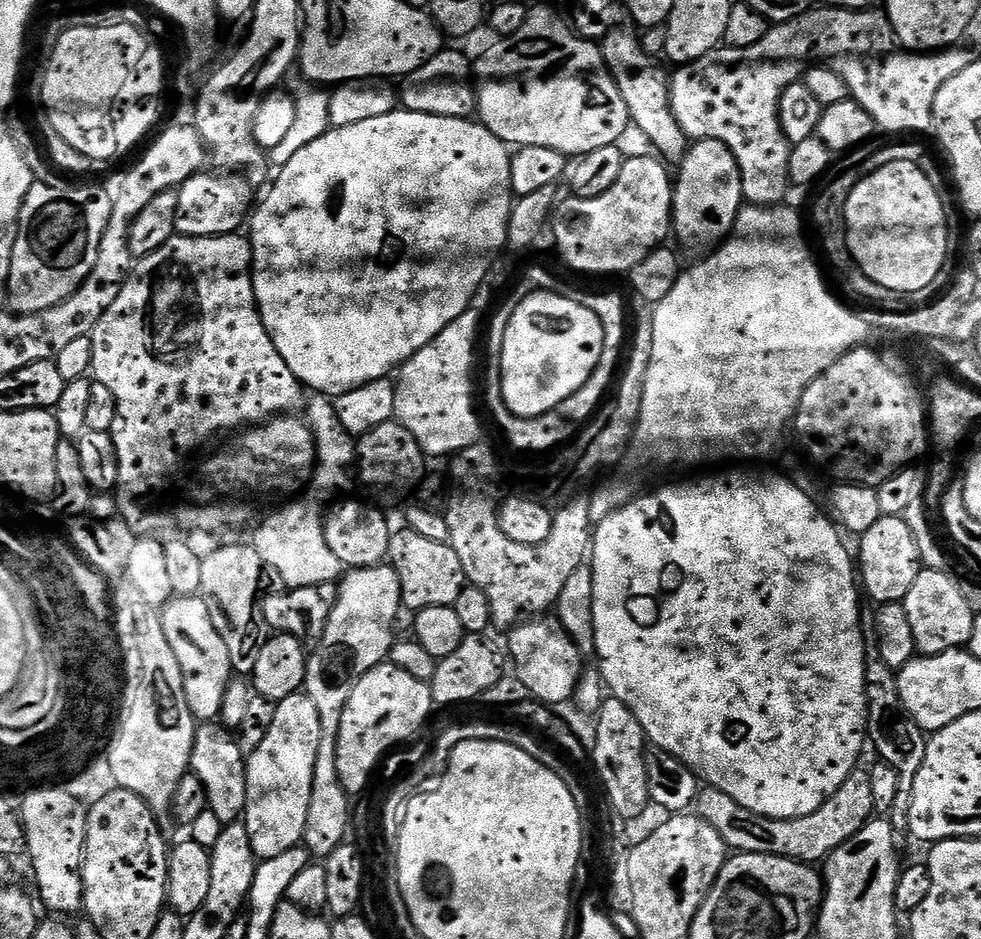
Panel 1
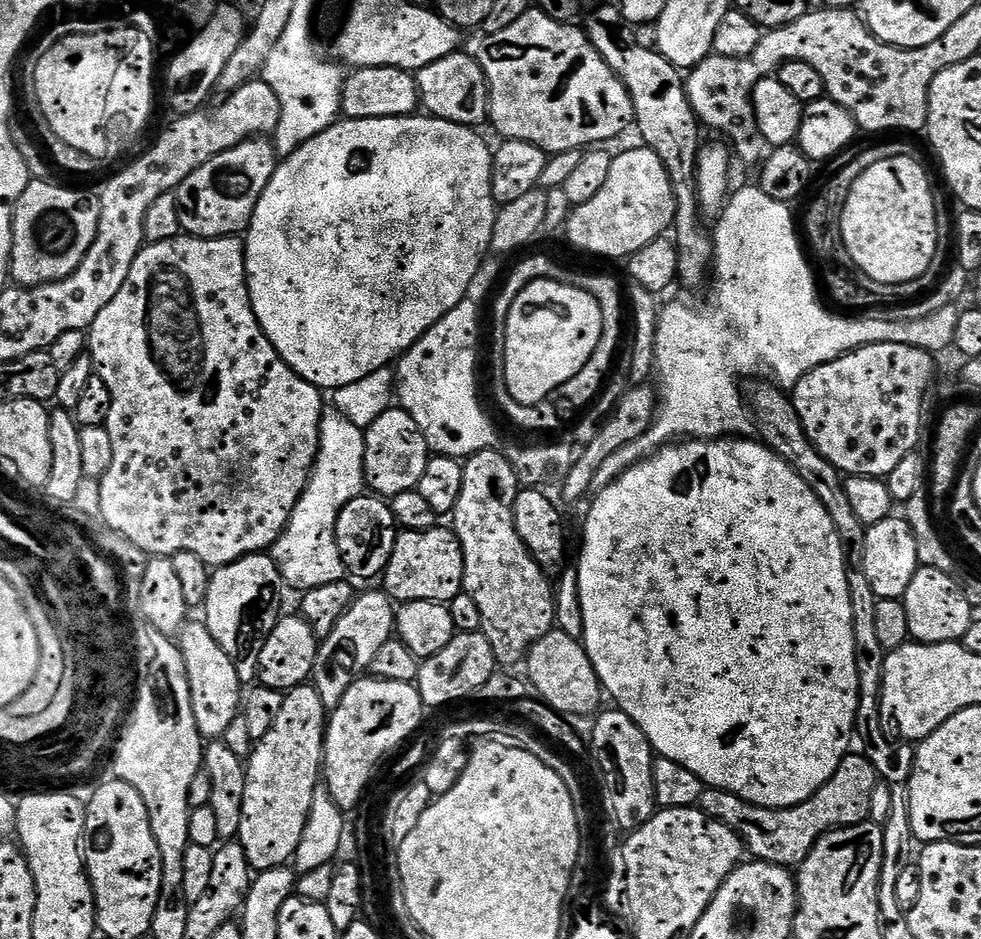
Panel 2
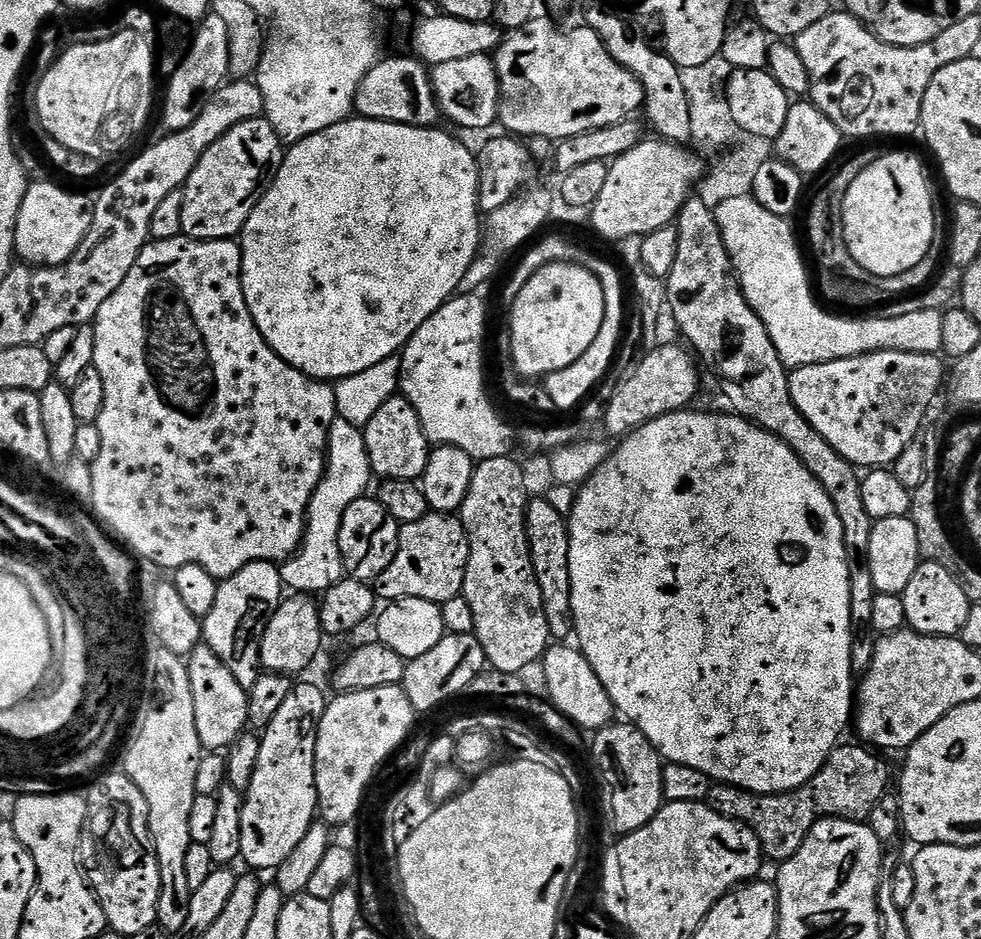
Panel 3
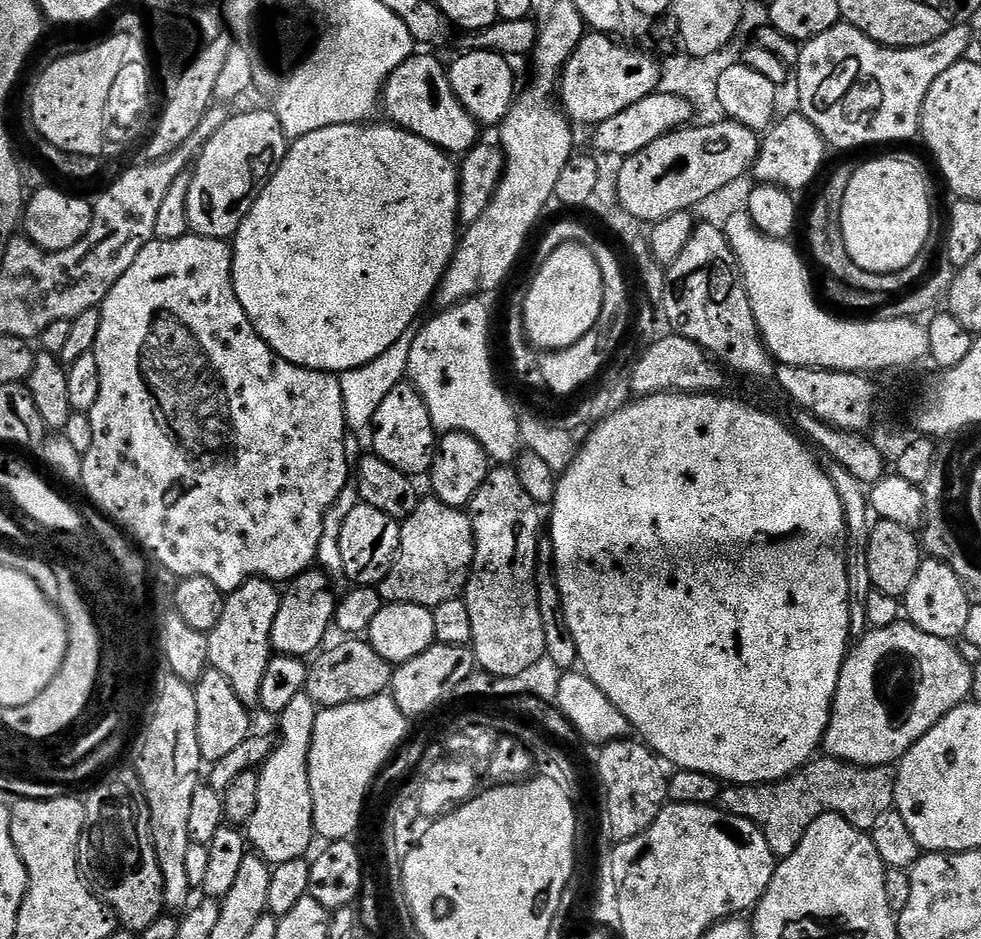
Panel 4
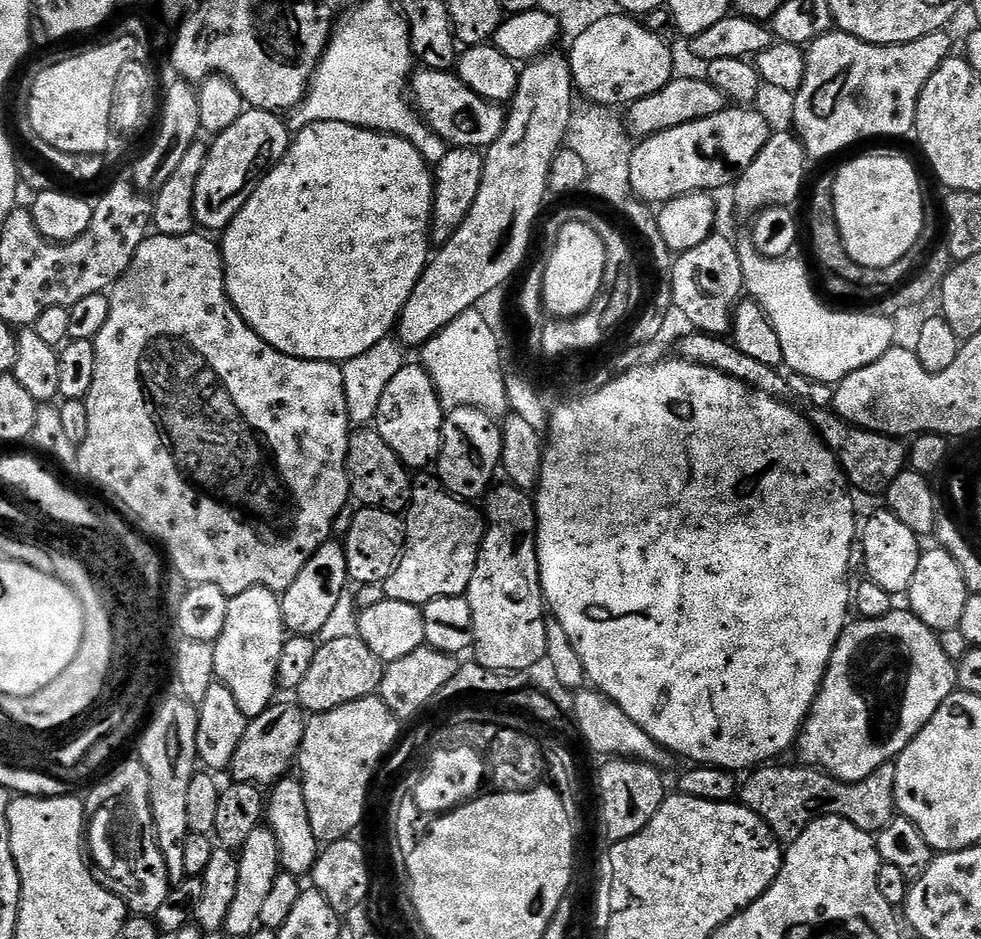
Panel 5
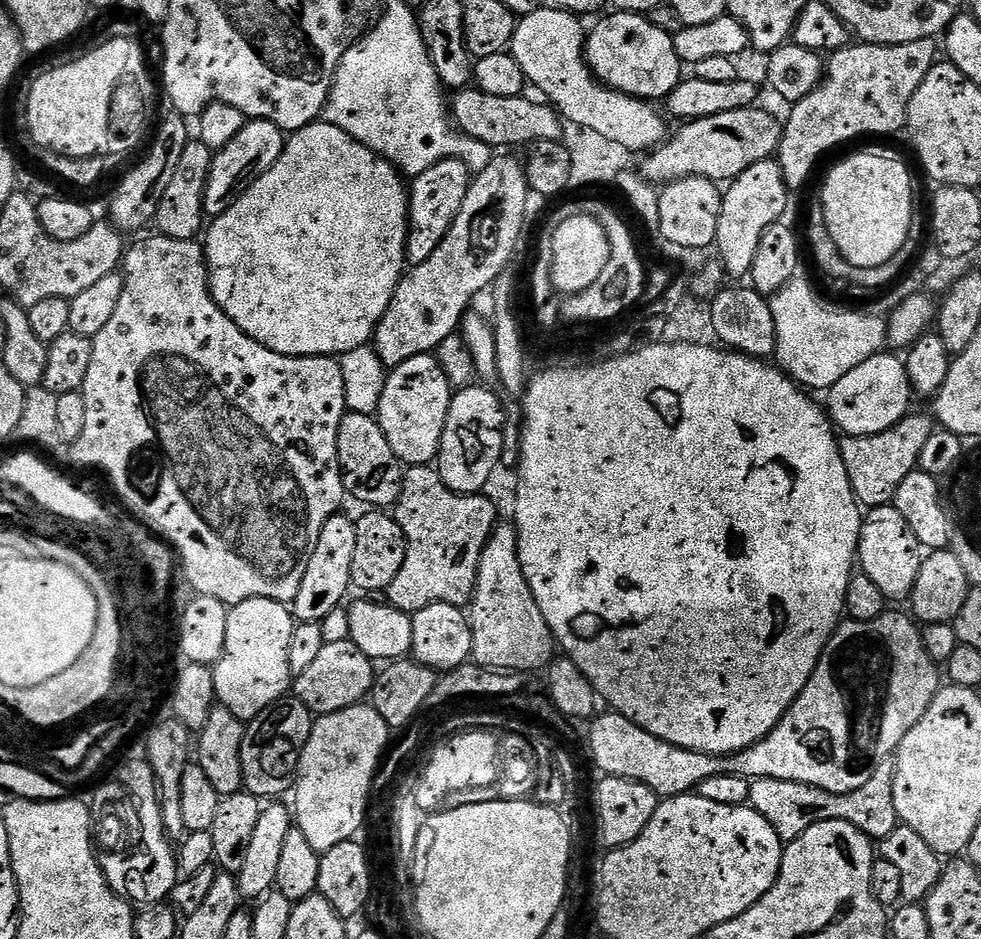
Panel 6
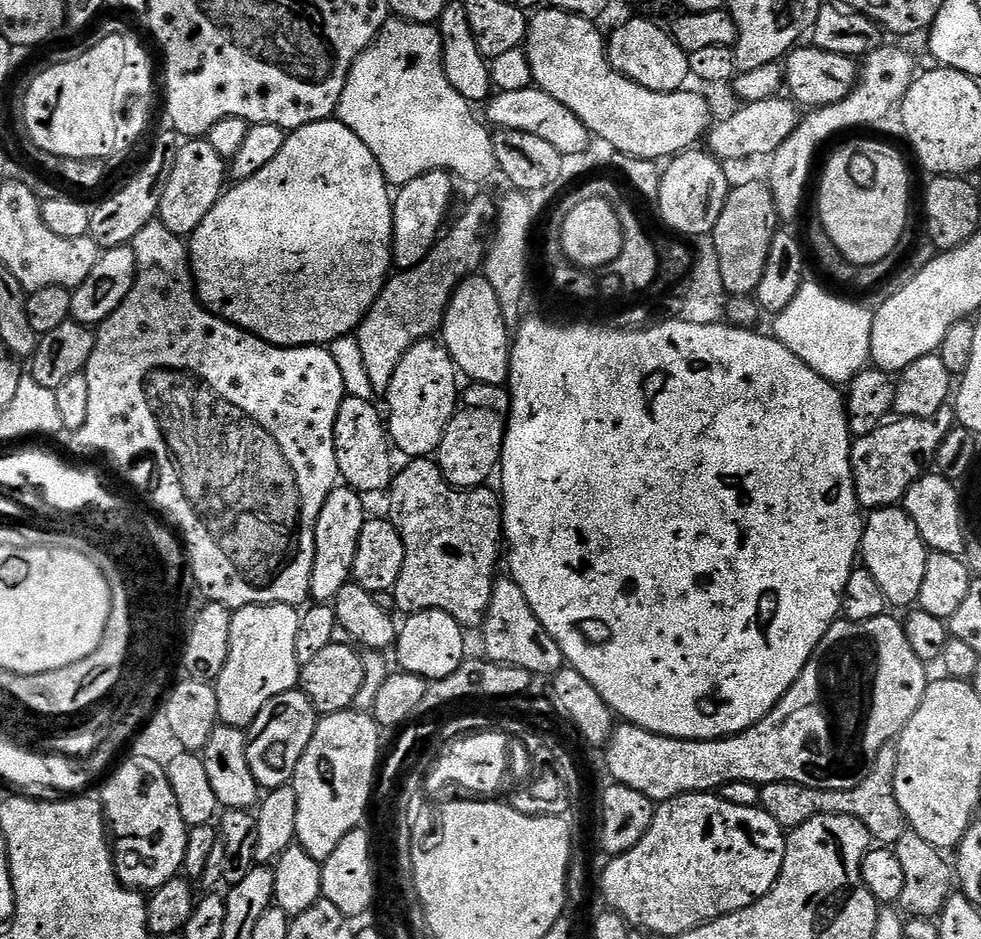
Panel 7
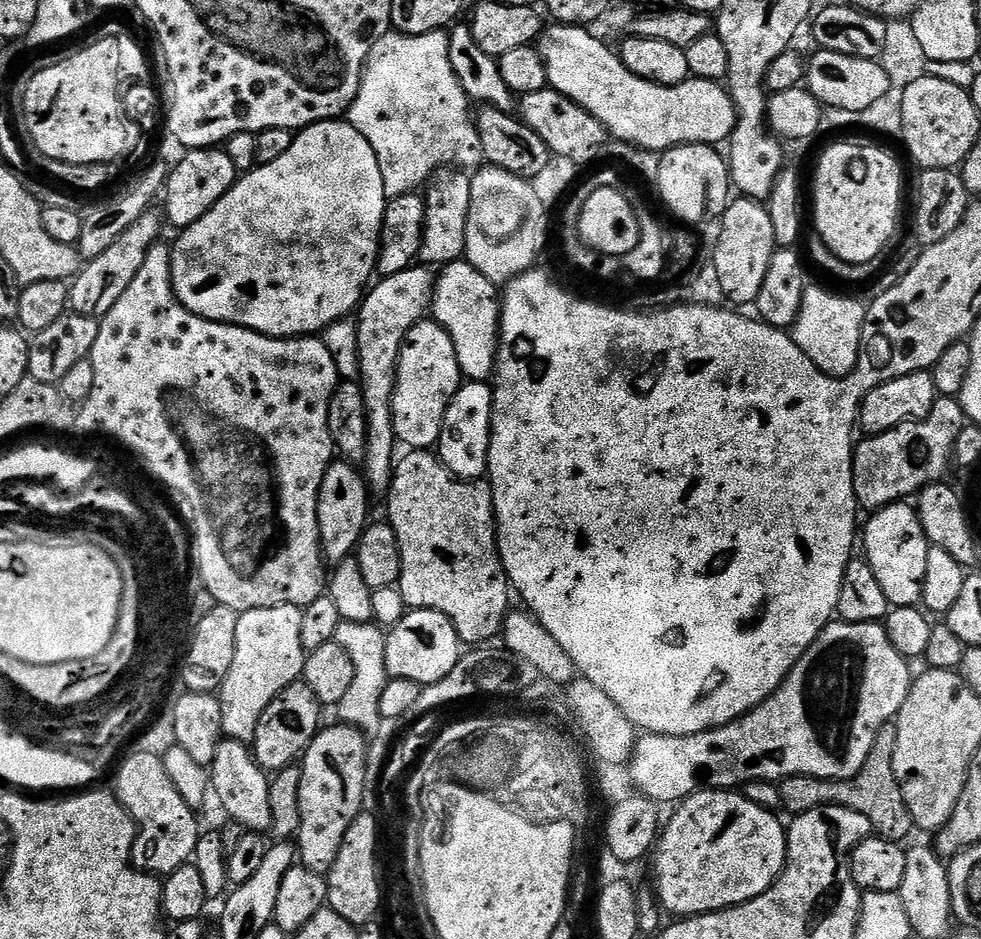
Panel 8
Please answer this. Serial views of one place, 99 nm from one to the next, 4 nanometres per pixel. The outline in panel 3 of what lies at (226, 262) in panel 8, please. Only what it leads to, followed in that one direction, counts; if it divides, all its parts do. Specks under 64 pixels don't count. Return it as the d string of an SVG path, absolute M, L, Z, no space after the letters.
M363 118L355 122L360 132L355 132L351 123L345 122L336 125L336 140L324 140L328 138L319 135L291 145L287 149L284 165L278 170L258 206L254 206L238 237L240 281L244 287L246 306L262 338L266 338L268 345L287 364L311 379L325 382L339 382L348 376L362 374L362 370L370 370L370 366L378 366L378 362L397 355L418 330L418 326L422 326L430 314L434 314L447 300L457 295L459 282L481 251L482 213L478 202L477 153L473 149L471 152L462 141L432 128L411 128L405 124Z

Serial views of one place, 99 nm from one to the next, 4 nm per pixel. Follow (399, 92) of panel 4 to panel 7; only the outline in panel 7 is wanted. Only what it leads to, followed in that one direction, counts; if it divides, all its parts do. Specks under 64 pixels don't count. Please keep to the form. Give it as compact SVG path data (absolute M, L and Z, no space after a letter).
M535 86L526 90L497 91L487 101L487 108L486 120L493 129L505 128L522 134L534 134L534 138L542 138L545 142L550 142L550 146L554 146L554 150L558 150L564 157L570 154L582 154L594 138L582 122L582 118L574 114L574 110L562 106L558 98L550 98L550 94Z

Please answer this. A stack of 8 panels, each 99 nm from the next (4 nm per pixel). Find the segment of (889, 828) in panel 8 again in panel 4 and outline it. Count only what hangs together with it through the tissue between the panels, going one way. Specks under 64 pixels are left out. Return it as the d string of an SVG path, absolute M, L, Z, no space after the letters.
M831 758L813 759L799 772L771 784L728 786L722 792L722 808L730 816L741 816L760 828L773 856L794 854L798 842L819 816L835 814L844 817L858 829L872 830L880 818L893 807L896 778L888 766L864 768Z

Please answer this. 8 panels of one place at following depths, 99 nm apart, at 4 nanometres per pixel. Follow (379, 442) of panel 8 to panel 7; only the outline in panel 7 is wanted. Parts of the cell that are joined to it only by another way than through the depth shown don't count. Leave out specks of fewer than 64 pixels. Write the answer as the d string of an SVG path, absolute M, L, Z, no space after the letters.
M478 197L461 214L460 221L456 225L453 223L447 229L446 234L441 235L440 240L434 246L434 250L430 250L428 257L417 268L411 268L408 272L397 271L389 279L388 283L384 285L382 294L376 299L374 306L368 311L364 321L361 321L358 329L358 339L362 346L362 358L366 358L366 370L370 373L370 384L373 393L387 393L398 362L402 362L405 354L419 340L427 340L435 337L443 329L444 316L447 314L448 305L452 300L452 295L456 288L469 276L479 273L482 265L485 263L486 240L485 238L483 240L483 236L487 228L487 232L489 231L493 220L494 204L492 208L491 202L486 197Z

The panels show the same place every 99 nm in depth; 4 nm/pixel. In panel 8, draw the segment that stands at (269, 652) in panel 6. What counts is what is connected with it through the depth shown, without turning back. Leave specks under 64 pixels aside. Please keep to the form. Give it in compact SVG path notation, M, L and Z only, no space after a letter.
M270 606L239 613L234 663L218 693L222 706L222 730L227 739L250 742L255 738L258 722L262 714L266 714L266 706L303 677L305 655L302 610L298 606Z

